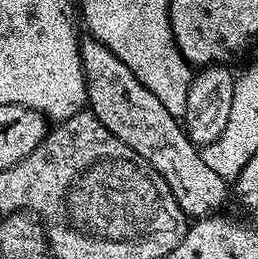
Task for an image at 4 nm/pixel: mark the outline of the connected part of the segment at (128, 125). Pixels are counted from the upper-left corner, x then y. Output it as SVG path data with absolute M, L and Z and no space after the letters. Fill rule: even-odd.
M86 37L80 43L82 68L86 74L86 102L88 110L128 149L135 151L151 169L160 173L172 189L172 197L191 220L205 219L223 210L226 203L227 180L220 177L204 161L201 150L186 136L186 128L179 116L164 107L160 98L137 79L135 73L102 42Z

